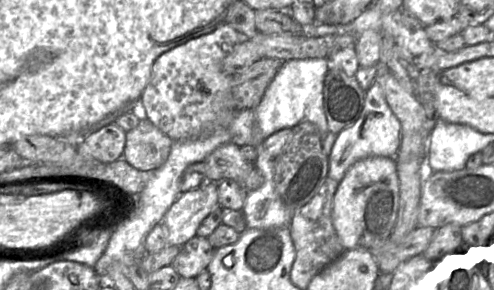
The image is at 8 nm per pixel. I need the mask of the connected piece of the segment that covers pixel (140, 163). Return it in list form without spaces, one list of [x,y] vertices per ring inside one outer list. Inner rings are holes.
[[[143,118],[132,130],[126,132],[126,142],[122,158],[135,169],[154,171],[167,160],[173,140]]]

